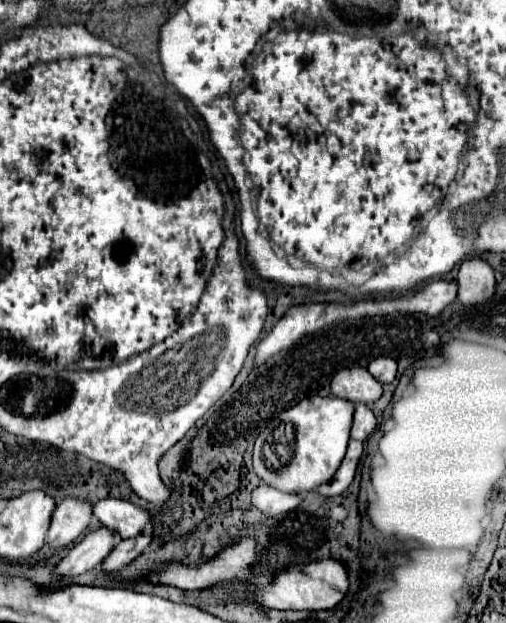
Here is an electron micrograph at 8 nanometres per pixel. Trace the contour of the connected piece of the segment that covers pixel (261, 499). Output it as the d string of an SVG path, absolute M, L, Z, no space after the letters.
M261 482L253 490L253 506L267 516L277 516L281 512L293 510L295 506L299 506L299 502L301 502L299 494L281 494L273 486L267 486L267 482Z

